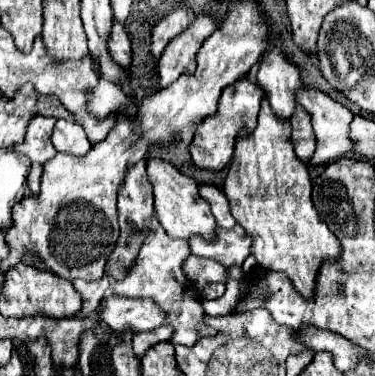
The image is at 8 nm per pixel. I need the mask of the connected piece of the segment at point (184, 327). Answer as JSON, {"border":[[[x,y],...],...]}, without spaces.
{"border":[[[156,215],[148,221],[148,227],[152,233],[144,239],[144,243],[140,247],[136,267],[124,281],[114,283],[114,293],[124,295],[124,297],[150,297],[156,303],[160,303],[160,307],[164,307],[164,311],[168,311],[168,325],[176,327],[176,335],[172,337],[174,345],[180,343],[180,345],[190,347],[190,345],[196,345],[196,341],[202,337],[216,335],[218,331],[204,323],[206,313],[202,309],[200,291],[192,285],[192,281],[184,275],[184,269],[182,269],[186,257],[190,255],[188,241],[170,239]]]}

